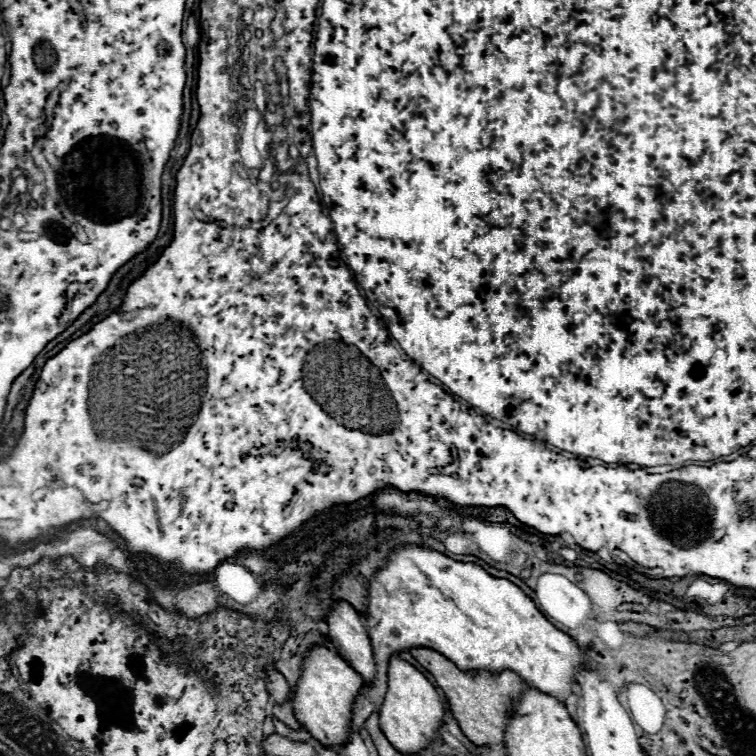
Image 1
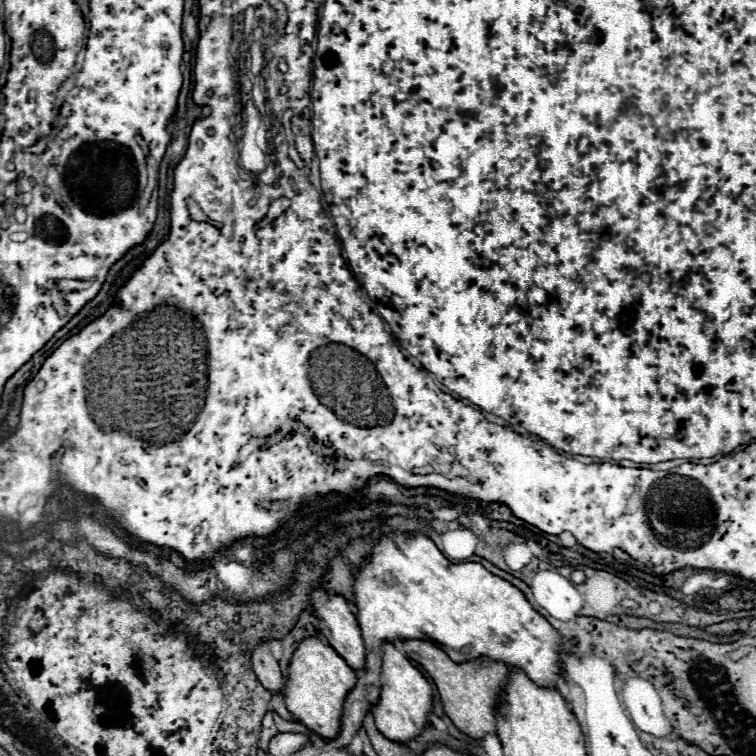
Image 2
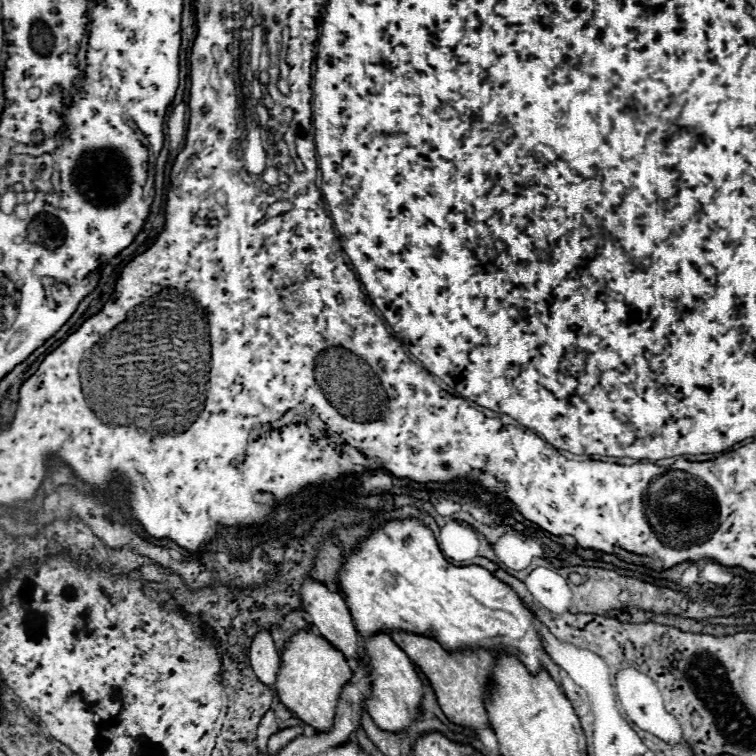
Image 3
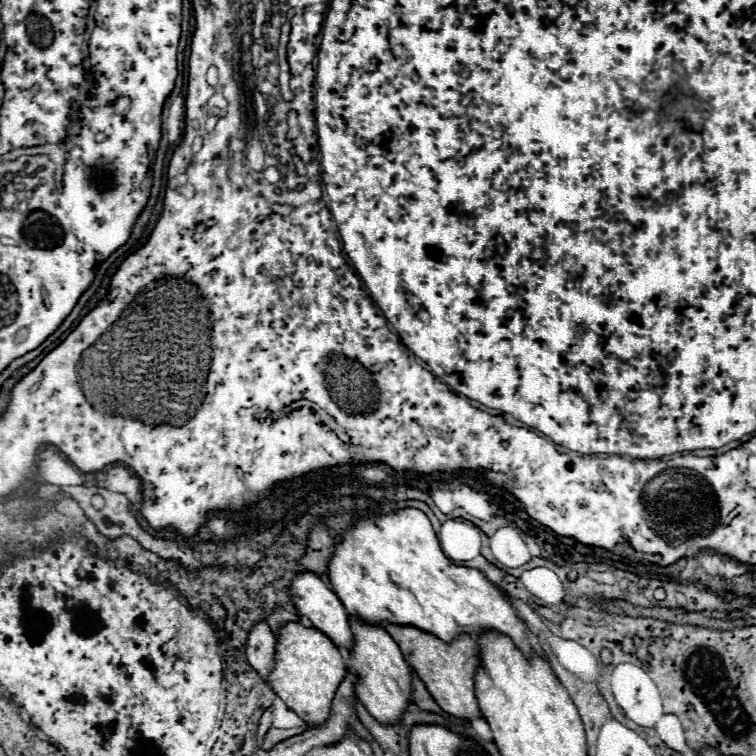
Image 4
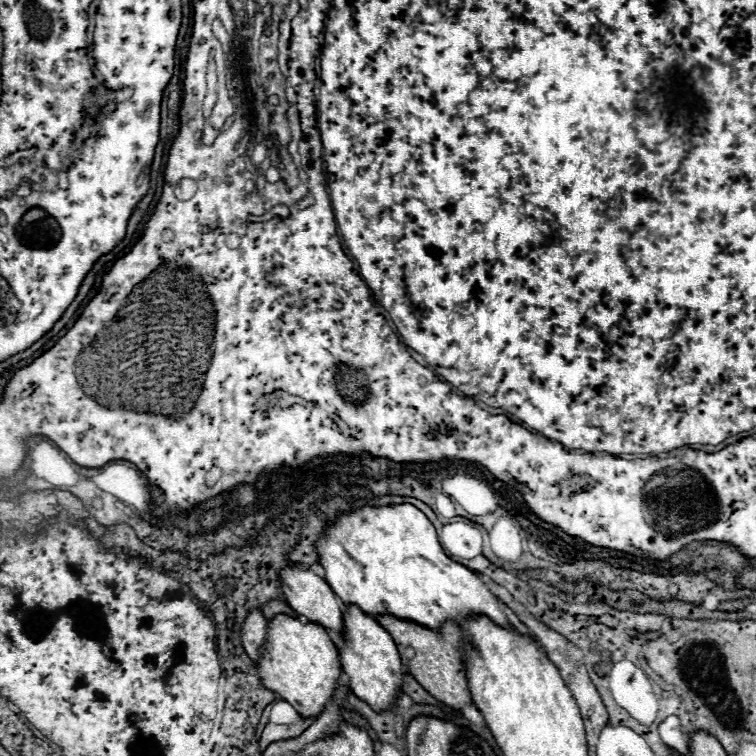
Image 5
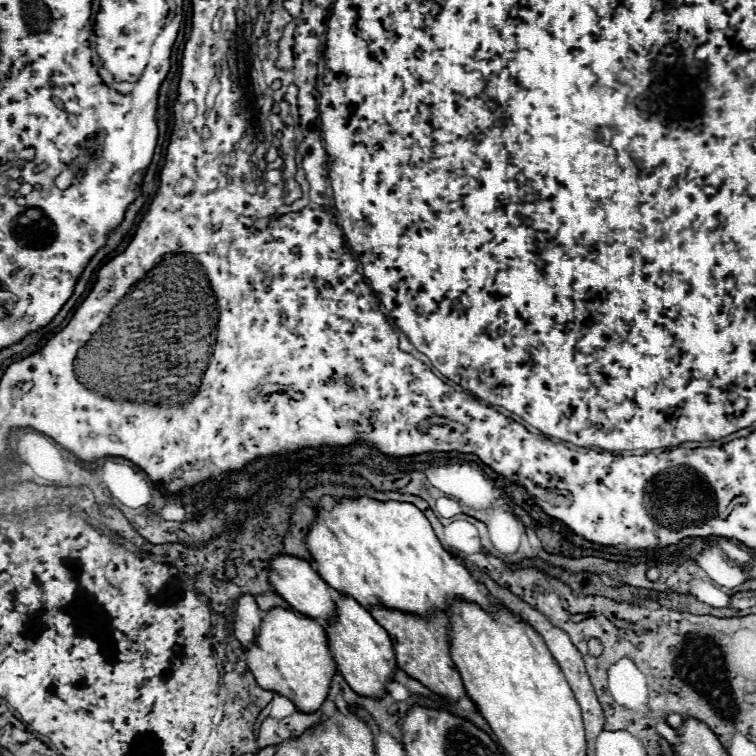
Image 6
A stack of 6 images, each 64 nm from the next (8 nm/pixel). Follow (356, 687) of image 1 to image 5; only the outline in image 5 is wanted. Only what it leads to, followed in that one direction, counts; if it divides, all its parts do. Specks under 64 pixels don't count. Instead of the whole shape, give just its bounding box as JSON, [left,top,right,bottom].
[256,614,342,718]

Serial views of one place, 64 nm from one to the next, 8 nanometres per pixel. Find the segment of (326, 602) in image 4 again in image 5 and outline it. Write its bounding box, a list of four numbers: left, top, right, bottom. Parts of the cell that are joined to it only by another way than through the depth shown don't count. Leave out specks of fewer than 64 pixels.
[280,564,344,636]

